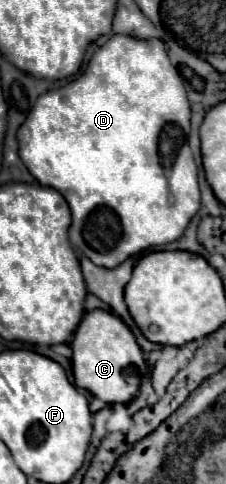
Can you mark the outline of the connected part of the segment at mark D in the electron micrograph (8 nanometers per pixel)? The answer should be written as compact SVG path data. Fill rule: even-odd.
M117 34L117 36L109 38L95 52L95 56L91 58L91 62L89 62L87 70L83 72L83 76L75 78L67 86L61 86L57 90L49 90L43 96L39 96L39 100L33 106L33 110L29 112L25 124L17 132L17 138L19 138L19 156L23 160L23 164L27 166L27 170L39 180L41 186L55 188L67 200L67 204L71 208L71 216L73 216L73 222L71 222L71 228L69 228L69 240L93 264L103 266L103 268L117 268L129 256L139 254L143 250L147 250L149 246L169 244L169 242L177 240L185 232L189 220L197 214L197 210L201 206L201 198L199 198L199 184L197 184L197 166L195 166L191 148L187 144L189 116L191 116L191 108L189 108L189 100L187 100L183 78L179 76L177 68L169 62L169 56L165 52L163 42L155 40L155 38L151 38L151 40L139 40L139 38Z

